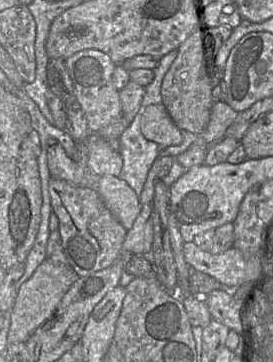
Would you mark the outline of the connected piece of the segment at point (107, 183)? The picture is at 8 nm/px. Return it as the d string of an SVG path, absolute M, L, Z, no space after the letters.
M113 175L99 176L96 190L122 226L131 229L142 207L136 192L127 182Z

